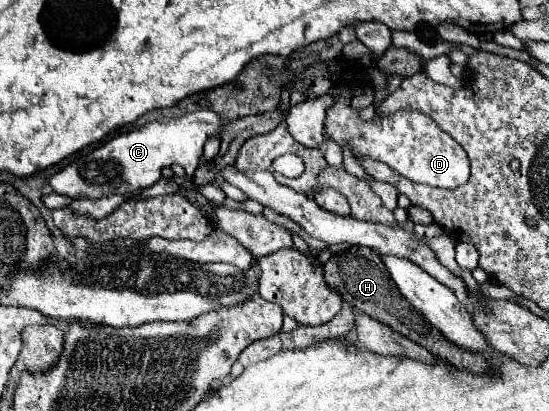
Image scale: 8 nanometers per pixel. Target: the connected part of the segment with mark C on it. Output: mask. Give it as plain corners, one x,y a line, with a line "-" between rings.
200,109
164,123
154,121
142,129
120,133
98,147
78,153
76,159
60,173
52,175
48,183
56,193
68,195
72,199
98,199
110,197
114,193
136,193
144,187
150,187
162,179
162,169
172,165
180,165
190,177
202,161
206,141
220,137
222,127
222,117
218,117
218,113
210,113
210,109

